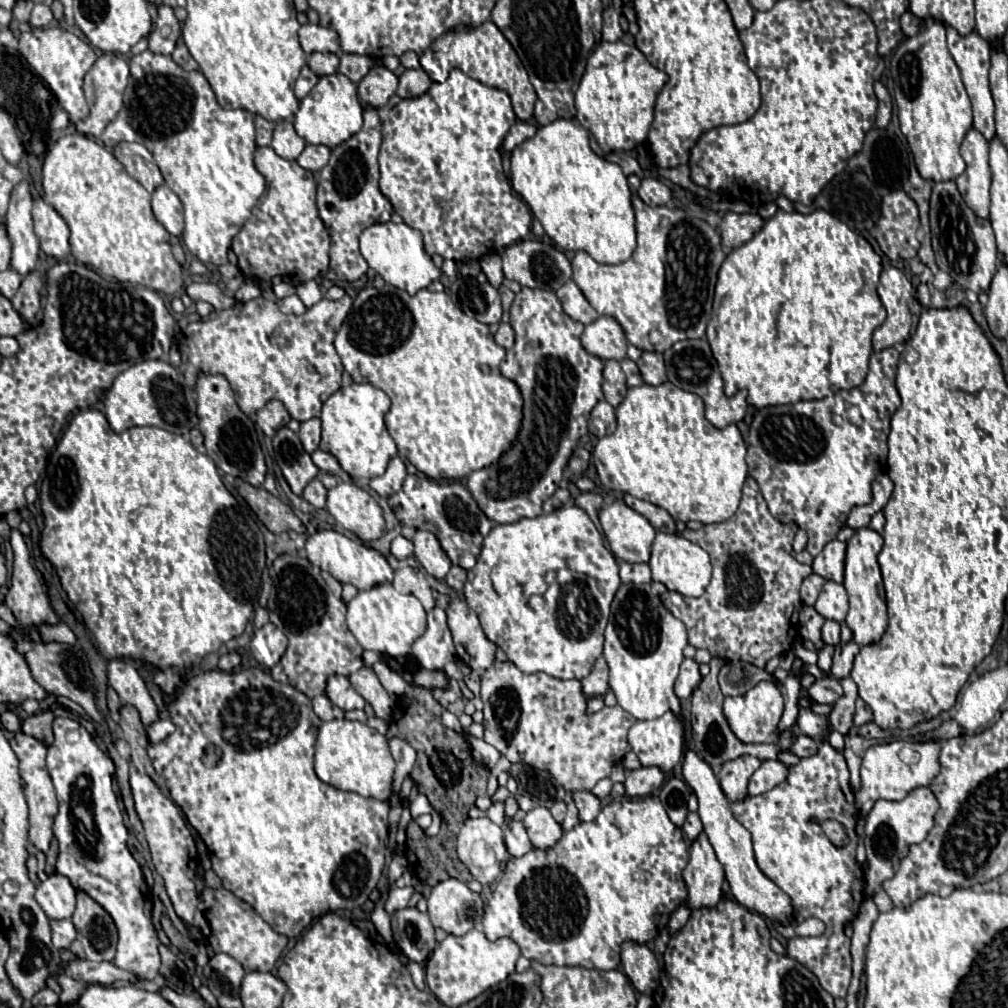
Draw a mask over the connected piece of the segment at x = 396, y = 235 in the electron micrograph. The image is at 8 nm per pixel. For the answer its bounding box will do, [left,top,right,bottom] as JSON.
[360,223,442,295]

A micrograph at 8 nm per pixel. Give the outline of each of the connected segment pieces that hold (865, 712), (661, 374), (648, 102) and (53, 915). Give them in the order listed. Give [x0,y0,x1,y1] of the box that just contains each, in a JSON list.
[[853,697,872,727],[636,351,666,385],[576,41,668,153],[36,873,76,919]]

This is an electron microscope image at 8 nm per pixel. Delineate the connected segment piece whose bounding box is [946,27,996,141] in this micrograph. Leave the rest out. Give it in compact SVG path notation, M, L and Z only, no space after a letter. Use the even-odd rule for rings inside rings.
M952 27L946 29L948 31L948 49L962 73L962 81L964 87L968 91L968 97L972 101L972 111L974 111L974 129L978 129L986 141L992 141L996 135L994 129L994 101L992 101L992 93L990 93L990 81L988 81L988 71L990 71L990 45L986 45L986 41L972 31L966 37L960 37Z

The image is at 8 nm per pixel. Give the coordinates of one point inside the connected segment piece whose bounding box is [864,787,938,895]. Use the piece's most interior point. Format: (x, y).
(892, 826)

